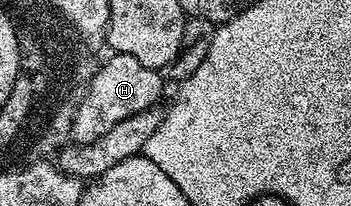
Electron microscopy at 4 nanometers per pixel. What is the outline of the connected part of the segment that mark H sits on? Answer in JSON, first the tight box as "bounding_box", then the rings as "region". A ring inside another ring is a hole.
{"bounding_box":[75,53,166,145],"region":[[[112,53],[111,56],[101,64],[100,77],[92,86],[92,93],[89,93],[88,100],[80,109],[75,124],[75,135],[78,145],[82,143],[94,143],[94,139],[102,139],[110,127],[122,123],[122,119],[130,119],[130,115],[138,115],[138,111],[146,111],[157,104],[166,81],[157,70],[150,67],[142,67],[134,55],[122,55]]]}

